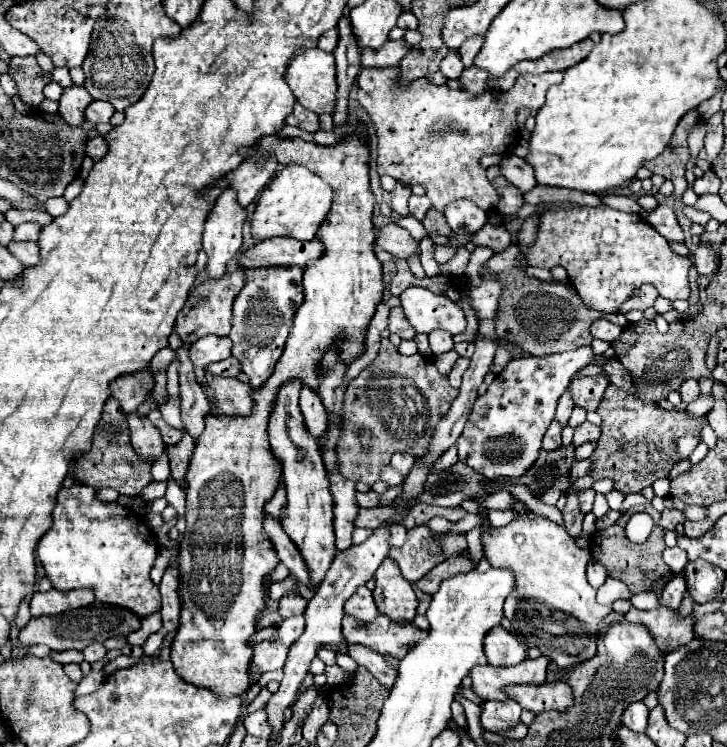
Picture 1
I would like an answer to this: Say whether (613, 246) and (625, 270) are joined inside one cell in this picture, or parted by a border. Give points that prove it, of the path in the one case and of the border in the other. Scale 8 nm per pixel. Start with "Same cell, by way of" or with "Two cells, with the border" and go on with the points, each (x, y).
Same cell, by way of (626, 263)

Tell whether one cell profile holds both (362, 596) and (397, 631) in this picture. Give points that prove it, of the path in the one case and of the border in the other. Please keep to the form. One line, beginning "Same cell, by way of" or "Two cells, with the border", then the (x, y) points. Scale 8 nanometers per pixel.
Two cells, with the border (344, 615), (354, 616), (355, 620), (358, 620), (360, 623), (366, 624), (375, 620), (375, 618), (380, 613)

